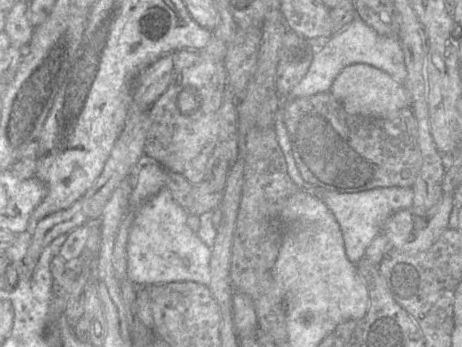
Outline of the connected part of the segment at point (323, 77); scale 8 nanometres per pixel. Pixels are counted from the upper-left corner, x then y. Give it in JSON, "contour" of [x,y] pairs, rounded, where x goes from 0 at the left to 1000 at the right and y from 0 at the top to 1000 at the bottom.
{"contour":[[[779,46],[749,72],[738,89],[725,92],[710,115],[690,115],[693,127],[680,156],[673,187],[652,233],[628,259],[615,288],[634,288],[649,280],[675,277],[714,259],[721,233],[738,202],[751,190],[786,182],[814,193],[853,231],[879,251],[881,199],[874,150],[859,110],[820,101],[799,78]]]}

